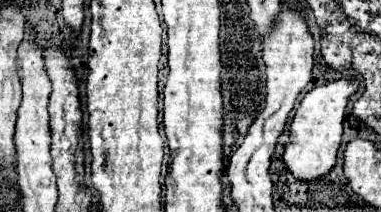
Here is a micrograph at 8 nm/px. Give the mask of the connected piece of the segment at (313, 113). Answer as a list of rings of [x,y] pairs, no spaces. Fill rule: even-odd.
[[[345,75],[333,83],[311,89],[299,103],[299,109],[289,127],[289,141],[285,143],[285,155],[283,155],[285,165],[297,179],[311,181],[333,169],[337,161],[337,149],[341,145],[345,107],[349,97],[357,91],[357,87],[359,83],[353,77]]]

